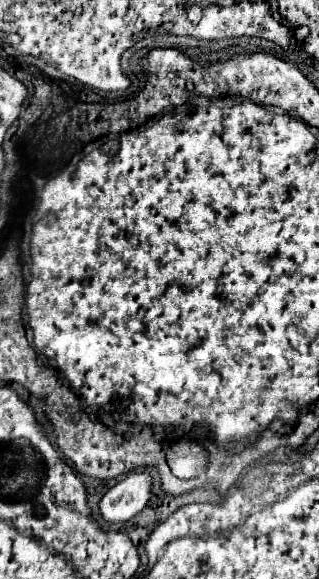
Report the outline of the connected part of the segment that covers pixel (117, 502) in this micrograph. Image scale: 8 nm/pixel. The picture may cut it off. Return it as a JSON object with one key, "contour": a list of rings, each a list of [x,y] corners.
{"contour":[[[129,474],[117,486],[113,486],[101,498],[101,516],[107,522],[125,522],[139,514],[151,498],[151,476],[149,474]]]}

